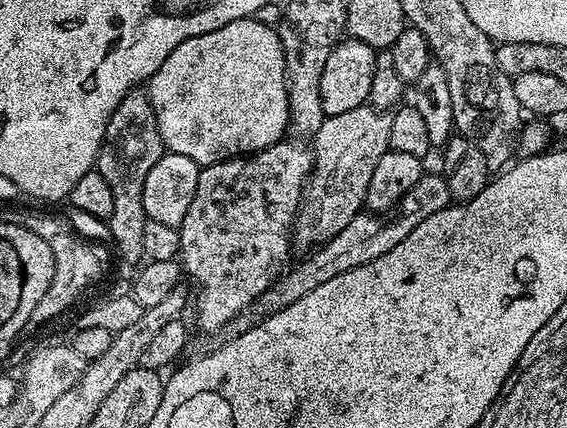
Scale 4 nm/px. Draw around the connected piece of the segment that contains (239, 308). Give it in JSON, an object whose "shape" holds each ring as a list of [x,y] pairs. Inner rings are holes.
{"shape":[[[283,140],[266,150],[259,150],[257,154],[225,158],[223,162],[199,169],[196,196],[192,196],[192,208],[188,208],[188,216],[184,216],[178,227],[178,235],[180,265],[188,282],[190,278],[192,310],[194,306],[198,326],[204,333],[225,331],[235,318],[247,313],[256,299],[279,277],[281,266],[290,258],[292,227],[302,202],[302,192],[306,189],[306,180],[313,169],[311,147],[298,140]]]}

